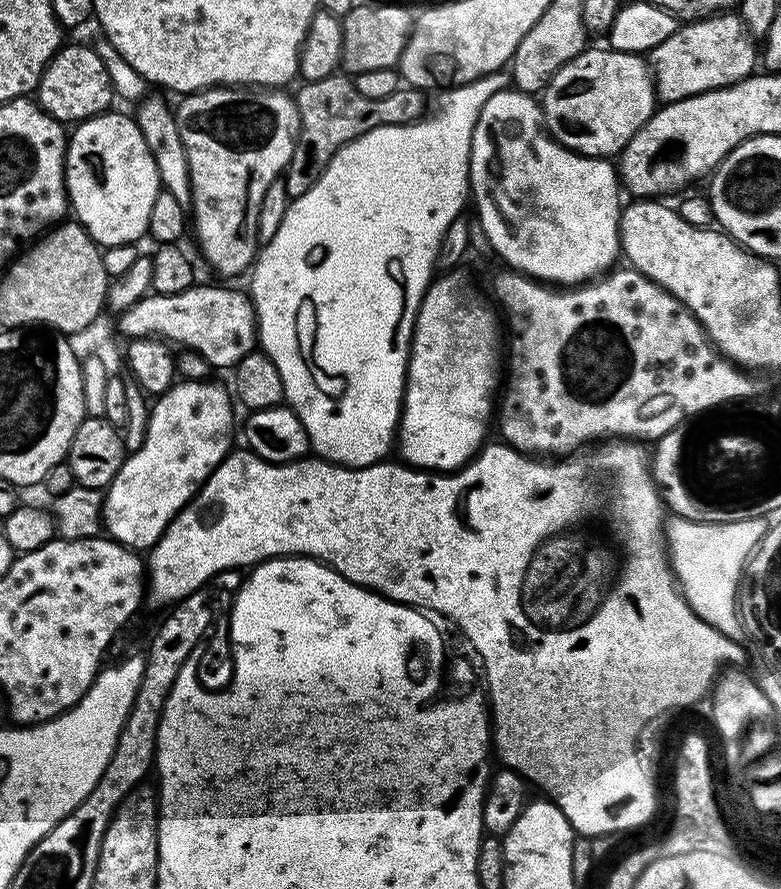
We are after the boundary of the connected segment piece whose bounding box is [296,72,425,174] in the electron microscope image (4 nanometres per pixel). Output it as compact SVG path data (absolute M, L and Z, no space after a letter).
M335 72L324 79L307 81L296 93L300 107L300 134L296 145L299 171L317 174L319 162L331 160L339 148L365 136L370 130L383 128L385 124L405 125L419 121L424 115L424 100L419 89L401 88L390 98L371 100L356 92L355 83L343 73Z

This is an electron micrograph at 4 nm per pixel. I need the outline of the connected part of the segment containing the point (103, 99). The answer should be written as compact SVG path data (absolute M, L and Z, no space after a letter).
M63 45L43 72L36 91L40 107L63 124L77 124L103 115L113 104L114 91L103 60L91 45Z

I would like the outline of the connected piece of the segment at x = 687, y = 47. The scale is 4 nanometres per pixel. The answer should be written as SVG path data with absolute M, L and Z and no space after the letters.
M732 12L703 17L677 27L676 32L664 39L648 54L653 71L656 95L663 103L680 101L711 89L736 84L754 71L758 52L754 50L743 20Z

